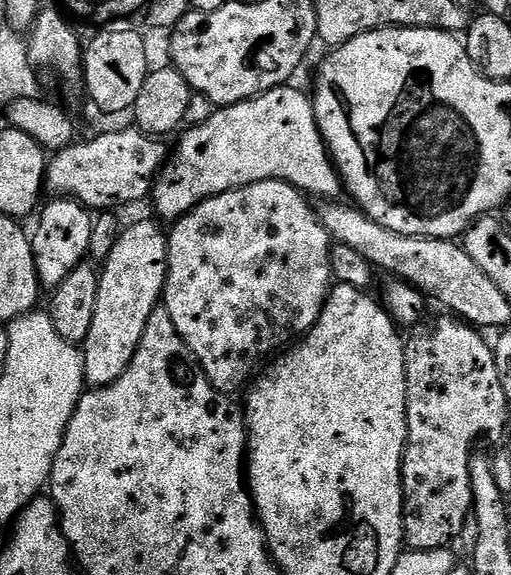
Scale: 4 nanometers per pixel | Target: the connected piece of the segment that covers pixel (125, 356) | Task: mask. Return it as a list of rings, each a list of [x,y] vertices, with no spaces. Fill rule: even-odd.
[[[157,221],[154,222],[127,225],[116,240],[111,254],[101,263],[92,329],[80,346],[87,387],[111,386],[120,380],[120,376],[124,376],[128,364],[132,364],[132,356],[136,356],[148,316],[152,316],[162,302],[162,289],[168,281],[168,234]]]

